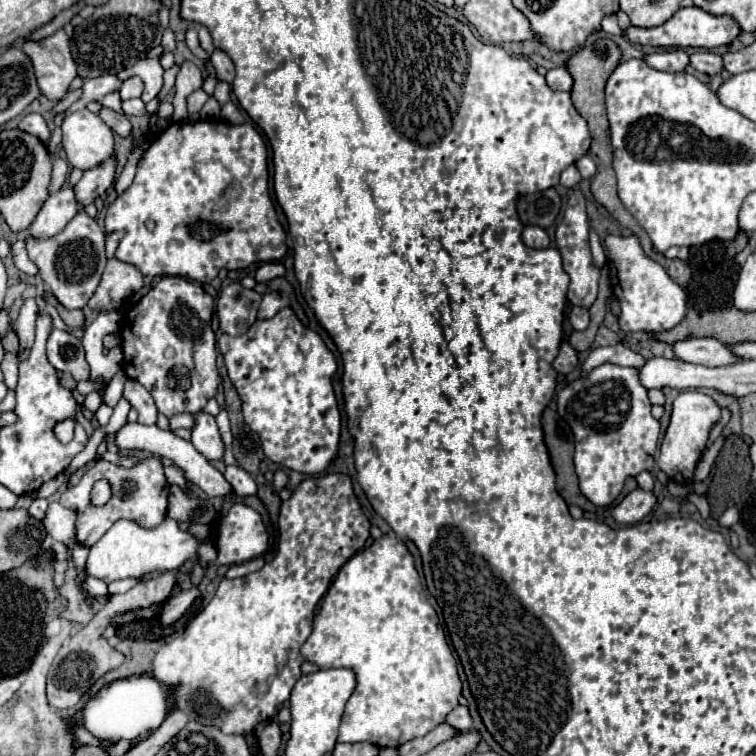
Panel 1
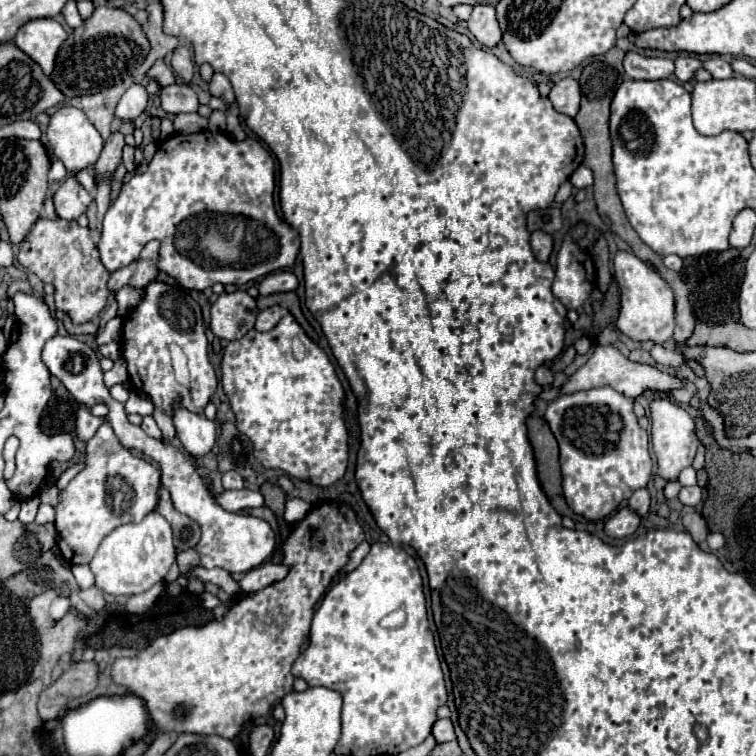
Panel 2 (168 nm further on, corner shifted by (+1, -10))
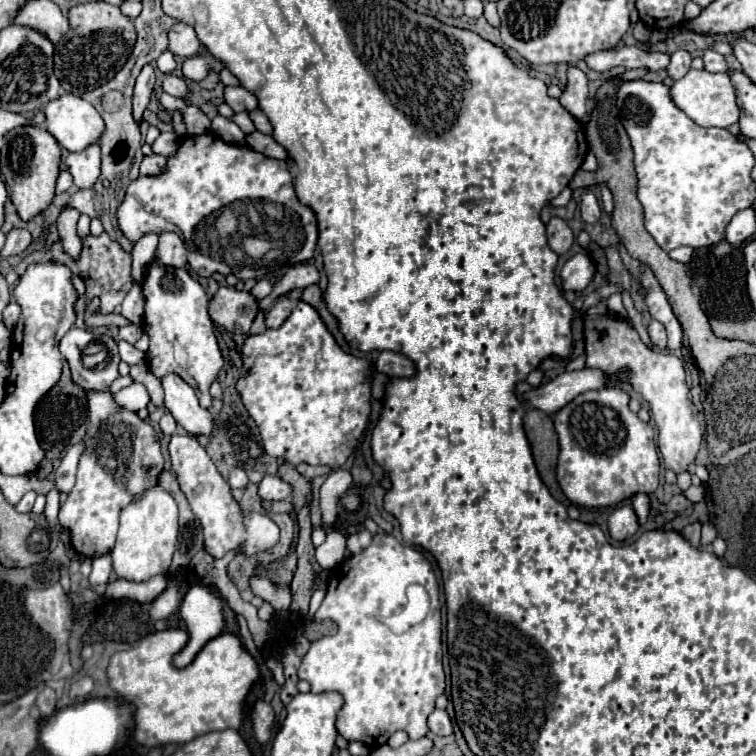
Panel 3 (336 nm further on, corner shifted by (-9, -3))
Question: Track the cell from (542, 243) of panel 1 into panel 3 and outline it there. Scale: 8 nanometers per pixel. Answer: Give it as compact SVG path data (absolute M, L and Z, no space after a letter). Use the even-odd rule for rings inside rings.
M552 218L548 222L548 244L556 254L566 254L574 244L574 234L562 218Z

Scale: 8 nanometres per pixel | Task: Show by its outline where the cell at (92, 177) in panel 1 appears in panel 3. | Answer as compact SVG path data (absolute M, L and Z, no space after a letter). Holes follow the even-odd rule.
M146 64L140 72L140 76L136 78L136 88L134 88L134 118L140 122L142 120L142 112L146 110L152 90L154 90L154 68L150 64Z

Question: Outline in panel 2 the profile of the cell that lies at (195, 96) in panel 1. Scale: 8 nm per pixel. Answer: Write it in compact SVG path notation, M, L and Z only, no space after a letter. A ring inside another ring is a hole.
M180 83L164 87L160 101L162 101L162 109L172 115L196 113L200 105L196 91L190 85L180 85Z

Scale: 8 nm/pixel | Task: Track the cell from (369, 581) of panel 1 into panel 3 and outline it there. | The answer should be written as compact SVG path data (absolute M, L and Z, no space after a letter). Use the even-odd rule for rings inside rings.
M376 534L366 550L346 558L334 570L336 572L328 578L326 598L316 610L314 620L332 620L338 630L310 644L298 668L298 678L310 682L314 694L342 694L344 704L336 716L336 730L348 742L358 740L368 748L376 748L386 744L396 730L408 732L410 740L426 736L426 718L434 710L436 696L444 694L446 686L438 582L430 562L422 552L400 544L394 536ZM410 584L426 586L432 610L430 616L426 616L422 624L410 628L410 632L394 634L378 618L398 612L400 604L406 602L406 588ZM356 594L366 594L366 600L374 600L374 604L370 604L374 616L360 610L362 600Z

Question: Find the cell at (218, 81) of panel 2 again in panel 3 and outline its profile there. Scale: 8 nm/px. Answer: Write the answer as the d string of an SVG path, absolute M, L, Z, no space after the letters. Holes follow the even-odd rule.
M238 86L238 88L226 88L224 92L226 104L236 110L236 112L252 112L258 108L258 100L252 92L248 92L246 88Z

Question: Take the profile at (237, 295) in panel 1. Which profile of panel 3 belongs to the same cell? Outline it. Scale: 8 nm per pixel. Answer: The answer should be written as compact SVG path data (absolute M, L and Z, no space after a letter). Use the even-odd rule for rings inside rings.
M220 286L210 298L208 314L212 322L224 326L228 332L246 334L258 314L258 306L250 292L240 292L232 286Z

